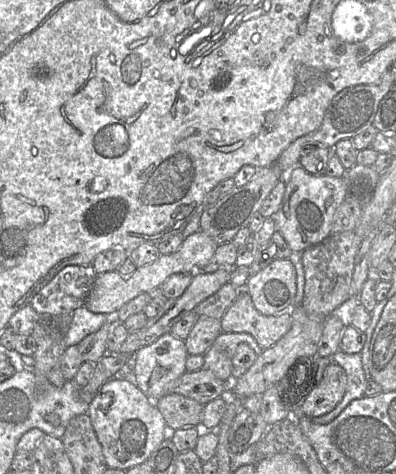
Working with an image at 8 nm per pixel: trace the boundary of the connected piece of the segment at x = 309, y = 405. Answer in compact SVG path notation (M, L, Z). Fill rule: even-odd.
M331 362L319 384L305 399L302 405L304 415L313 418L332 411L342 400L347 385L345 370L339 364Z

